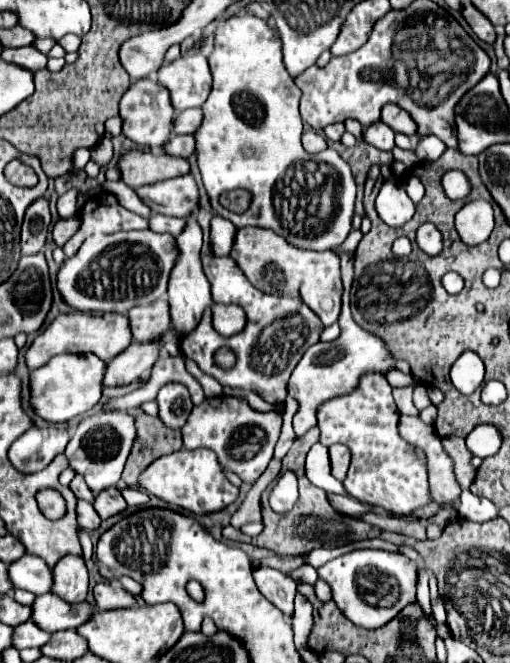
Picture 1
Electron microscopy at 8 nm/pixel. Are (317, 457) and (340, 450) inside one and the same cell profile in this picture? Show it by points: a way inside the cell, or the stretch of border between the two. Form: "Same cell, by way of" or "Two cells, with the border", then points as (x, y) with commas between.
Two cells, with the border (328, 448), (328, 454), (330, 455), (330, 466), (332, 469), (331, 473), (333, 474), (333, 477), (335, 477), (335, 479), (338, 480)

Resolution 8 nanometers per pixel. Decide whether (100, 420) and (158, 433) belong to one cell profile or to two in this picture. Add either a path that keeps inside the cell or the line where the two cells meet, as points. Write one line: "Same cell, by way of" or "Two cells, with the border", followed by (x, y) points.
Two cells, with the border (121, 480), (124, 466), (128, 456), (130, 456), (132, 444), (136, 440), (134, 417), (128, 414), (128, 412)

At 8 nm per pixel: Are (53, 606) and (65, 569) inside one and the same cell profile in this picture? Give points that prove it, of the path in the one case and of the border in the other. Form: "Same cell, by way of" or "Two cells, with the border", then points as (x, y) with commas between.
Two cells, with the border (50, 592), (54, 593), (56, 596), (59, 596), (60, 598), (63, 598), (63, 601), (70, 603), (72, 606), (74, 606), (74, 604), (86, 602)

